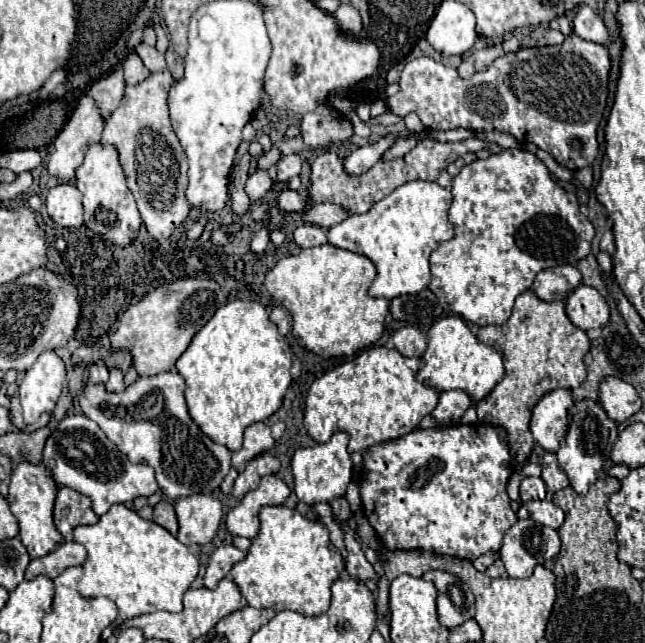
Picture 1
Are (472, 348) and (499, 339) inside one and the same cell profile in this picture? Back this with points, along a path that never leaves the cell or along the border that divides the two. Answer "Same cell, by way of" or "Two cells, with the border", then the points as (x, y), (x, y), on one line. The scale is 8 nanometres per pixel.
Two cells, with the border (478, 403), (478, 401), (484, 399), (494, 389), (496, 383), (502, 380), (505, 371), (502, 355), (491, 345), (482, 343), (477, 338), (476, 332)

